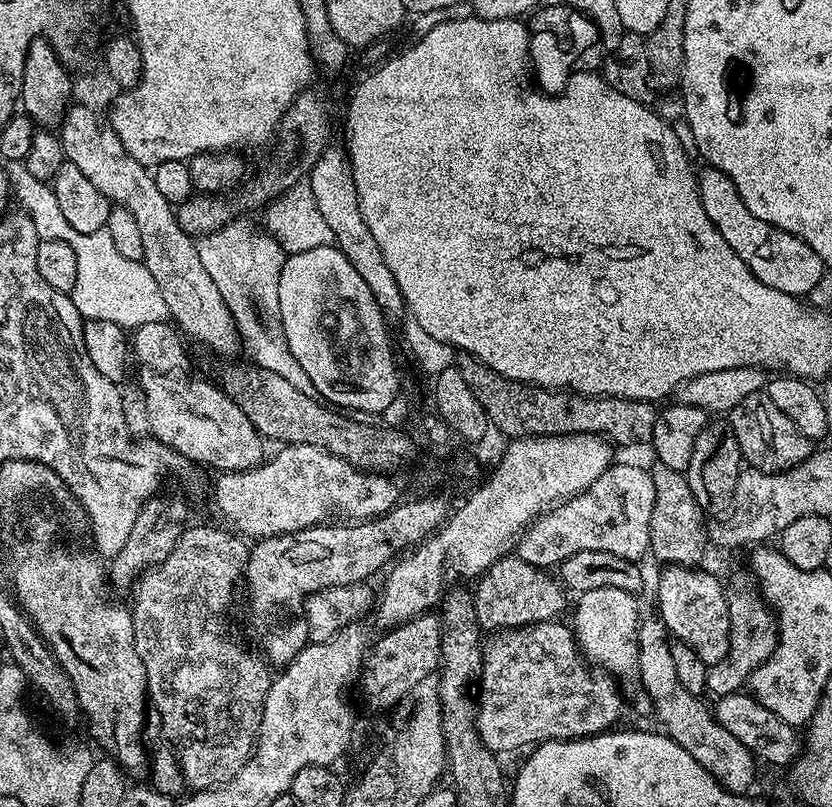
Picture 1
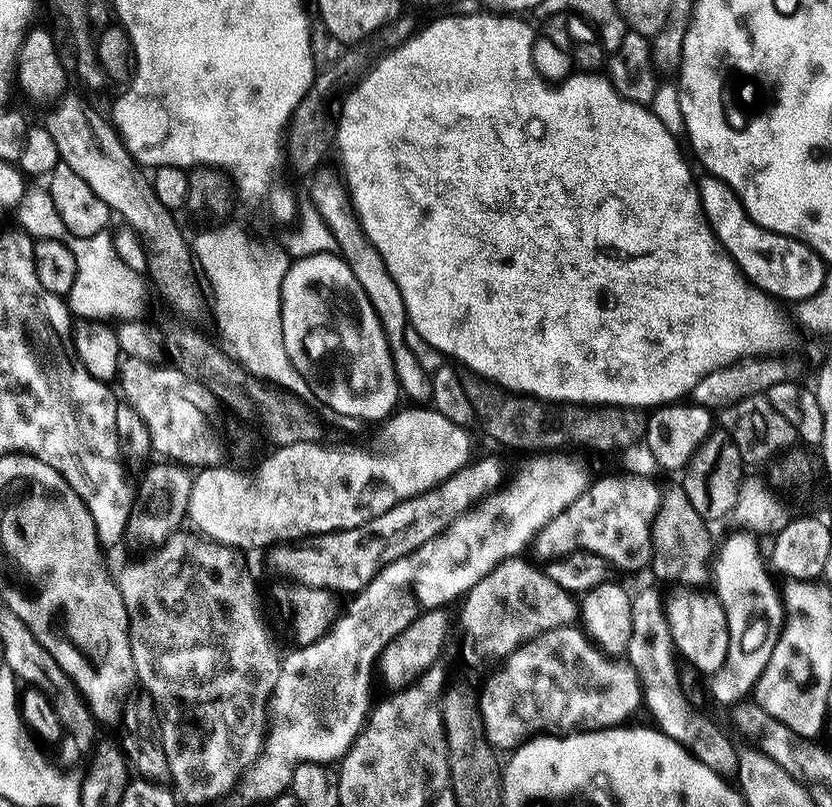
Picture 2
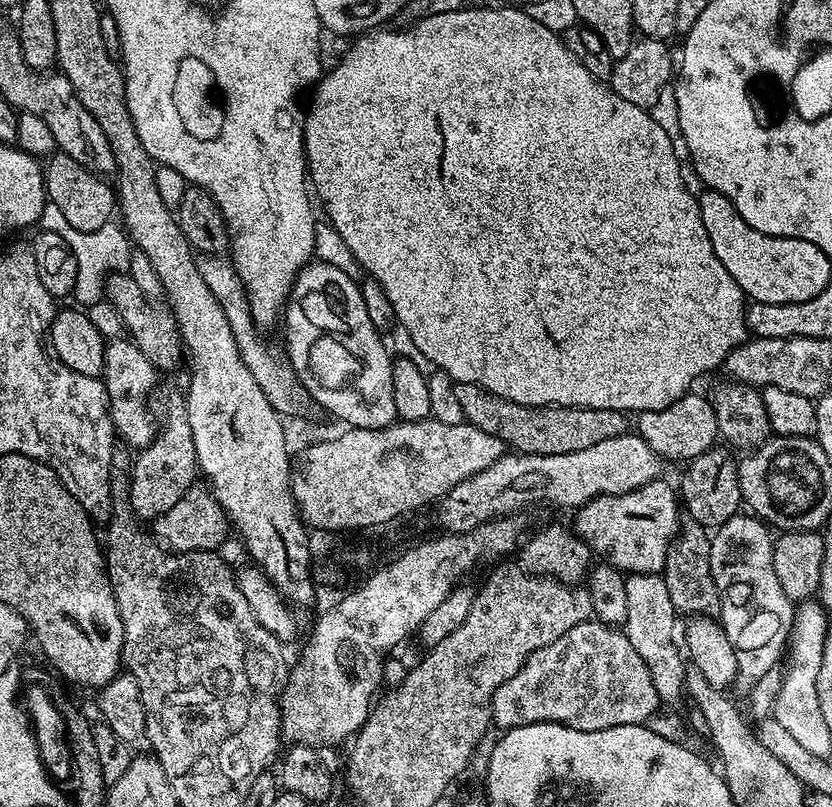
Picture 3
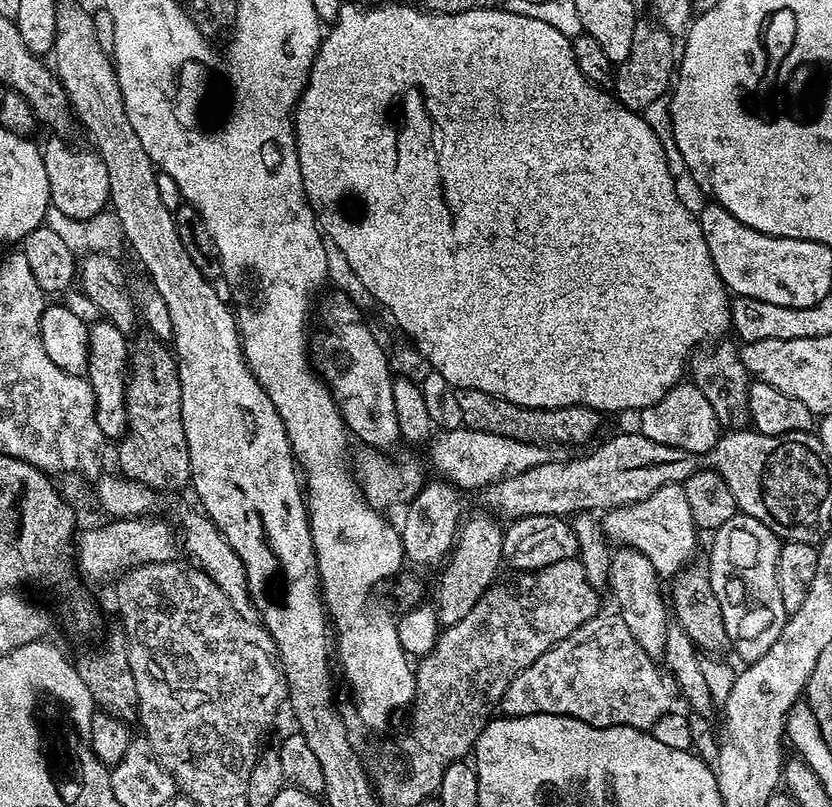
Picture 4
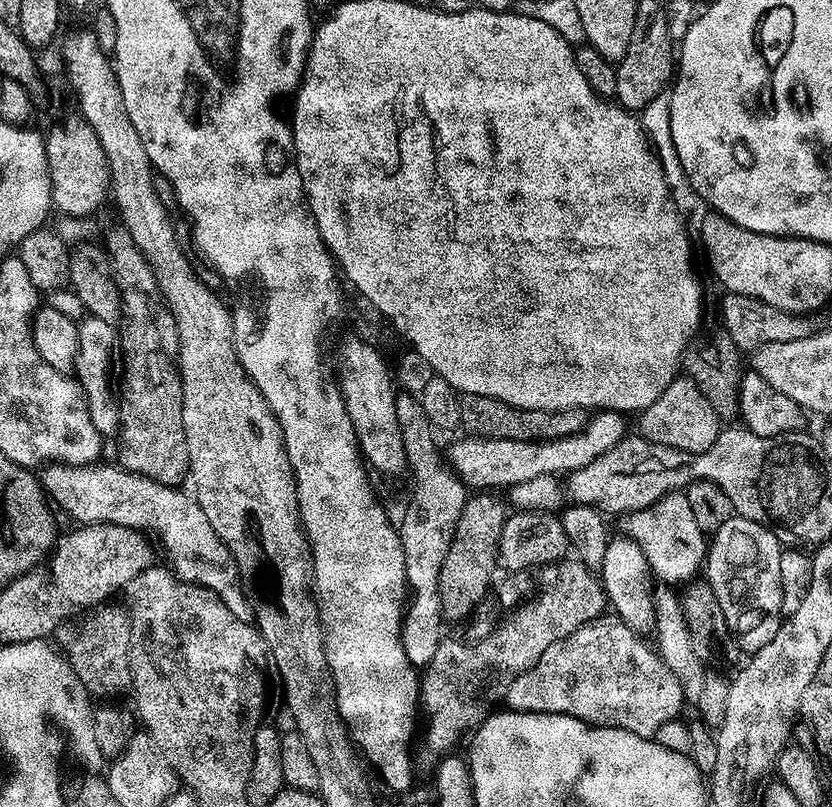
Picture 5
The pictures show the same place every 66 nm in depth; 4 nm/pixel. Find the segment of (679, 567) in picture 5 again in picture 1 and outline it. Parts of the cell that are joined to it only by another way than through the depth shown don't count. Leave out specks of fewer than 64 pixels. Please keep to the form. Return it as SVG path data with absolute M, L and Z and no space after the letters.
M613 463L600 477L591 484L585 492L572 496L553 507L551 510L539 515L532 521L530 527L519 537L515 545L515 555L523 558L527 564L535 568L551 569L559 566L566 558L575 552L590 550L591 552L605 552L614 554L633 562L643 561L643 556L649 555L650 549L650 514L654 510L654 482L651 471L639 468L636 464Z

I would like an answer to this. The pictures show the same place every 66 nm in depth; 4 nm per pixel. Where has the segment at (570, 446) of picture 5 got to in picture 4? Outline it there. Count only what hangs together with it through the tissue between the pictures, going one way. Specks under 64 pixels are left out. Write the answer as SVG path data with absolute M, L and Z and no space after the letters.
M460 427L441 431L439 435L431 441L432 464L441 472L443 479L457 489L477 488L483 490L489 484L496 484L505 476L517 476L526 470L534 470L538 466L549 463L553 459L551 447L542 444L527 444L526 442L514 442L514 438L502 438L502 434L486 434L482 430Z

